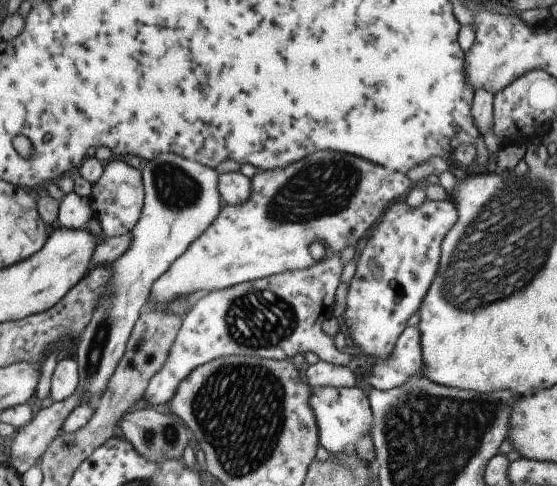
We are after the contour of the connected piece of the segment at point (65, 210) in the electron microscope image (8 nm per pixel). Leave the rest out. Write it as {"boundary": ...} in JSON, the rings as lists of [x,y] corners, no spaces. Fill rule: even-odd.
{"boundary":[[[72,190],[64,194],[59,201],[56,225],[68,228],[68,230],[80,230],[86,227],[91,217],[88,198],[80,198]]]}

